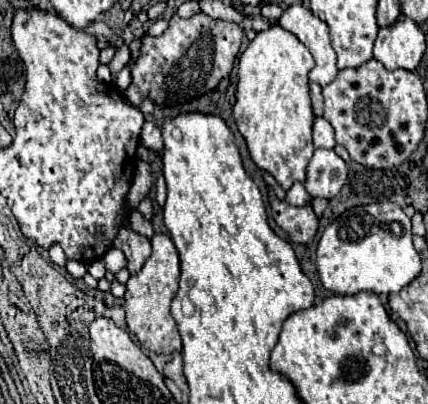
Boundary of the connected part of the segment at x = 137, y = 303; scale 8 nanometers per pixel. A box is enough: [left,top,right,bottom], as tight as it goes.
[124,235,182,353]

